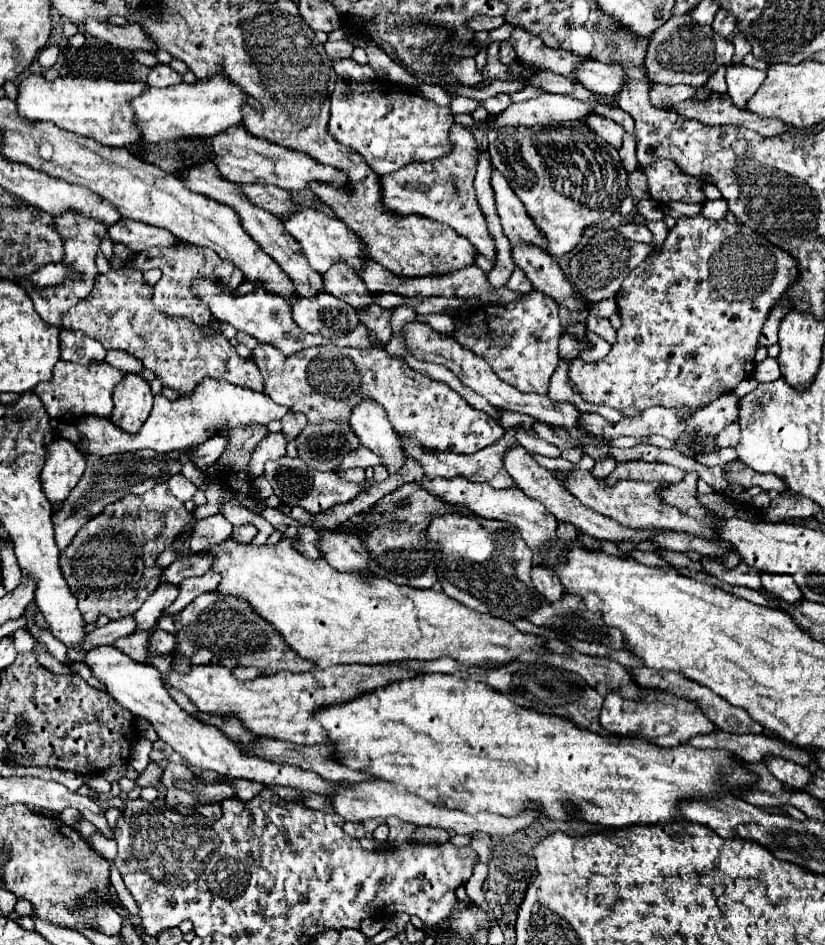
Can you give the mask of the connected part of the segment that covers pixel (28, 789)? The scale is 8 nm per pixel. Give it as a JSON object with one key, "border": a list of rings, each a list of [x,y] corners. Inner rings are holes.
{"border":[[[24,776],[9,777],[18,778],[16,788],[16,803],[32,805],[40,809],[52,810],[52,812],[62,812],[66,806],[74,806],[82,812],[86,820],[90,820],[100,832],[112,838],[112,830],[106,824],[104,814],[98,810],[98,804],[92,802],[88,796],[82,796],[78,792],[70,792],[66,786],[53,781],[46,781],[41,778]]]}

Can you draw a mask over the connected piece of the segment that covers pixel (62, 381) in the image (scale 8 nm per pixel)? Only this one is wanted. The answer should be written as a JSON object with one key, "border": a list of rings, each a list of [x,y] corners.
{"border":[[[60,360],[54,366],[54,378],[50,382],[42,382],[34,388],[38,396],[42,396],[42,404],[50,418],[62,422],[74,422],[82,414],[96,414],[108,418],[112,412],[112,390],[122,380],[124,372],[112,368],[110,364],[92,364],[90,368],[82,368],[74,362]]]}

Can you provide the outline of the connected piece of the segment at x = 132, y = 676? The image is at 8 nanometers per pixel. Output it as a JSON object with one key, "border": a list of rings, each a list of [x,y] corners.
{"border":[[[102,646],[102,648],[90,650],[86,656],[86,664],[90,666],[92,674],[106,686],[108,694],[118,704],[128,708],[132,714],[146,718],[154,726],[154,730],[158,732],[160,740],[170,744],[184,760],[188,760],[188,764],[194,770],[214,770],[216,774],[226,776],[226,778],[246,778],[246,780],[260,782],[264,786],[280,784],[280,786],[296,788],[302,792],[314,792],[314,794],[322,794],[322,796],[332,796],[340,786],[338,782],[328,782],[314,772],[308,772],[308,770],[302,770],[302,768],[296,768],[290,764],[276,764],[276,762],[264,760],[260,756],[254,756],[250,752],[242,752],[240,744],[230,740],[216,726],[204,724],[198,718],[186,714],[176,704],[176,700],[168,694],[168,690],[164,688],[164,684],[160,680],[160,672],[154,666],[140,664],[140,662],[124,656],[120,650],[112,648],[112,646]]]}

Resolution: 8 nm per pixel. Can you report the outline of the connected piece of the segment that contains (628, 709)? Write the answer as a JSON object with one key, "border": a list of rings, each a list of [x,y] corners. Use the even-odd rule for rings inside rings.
{"border":[[[646,690],[644,702],[632,702],[632,700],[618,696],[618,692],[610,692],[610,696],[606,696],[606,700],[604,700],[604,716],[600,716],[600,724],[604,730],[608,730],[612,734],[620,734],[620,736],[638,736],[640,734],[640,738],[654,742],[658,746],[678,746],[680,742],[690,740],[690,736],[706,734],[716,728],[696,704],[676,698],[668,692],[660,692],[660,690]],[[656,722],[670,724],[670,728],[672,728],[670,734],[658,736],[654,730]]]}

